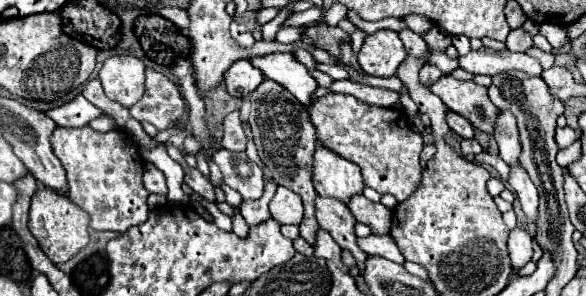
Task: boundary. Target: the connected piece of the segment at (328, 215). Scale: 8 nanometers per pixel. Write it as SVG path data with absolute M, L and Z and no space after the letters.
M317 194L315 218L317 218L319 226L325 228L341 248L351 250L351 254L355 256L357 266L363 274L363 262L365 262L367 254L355 244L355 234L353 234L355 218L349 212L349 208L341 200L333 200L333 198L325 198L325 196Z

